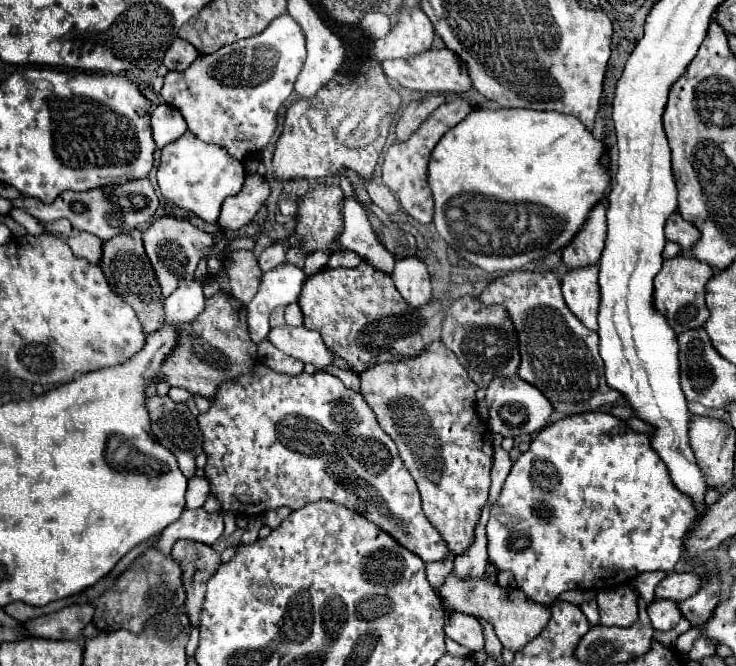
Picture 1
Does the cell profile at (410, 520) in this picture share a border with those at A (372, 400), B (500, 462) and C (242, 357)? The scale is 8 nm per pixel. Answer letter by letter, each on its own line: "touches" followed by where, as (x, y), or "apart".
A: touches (407, 469)
B: apart
C: touches (235, 377)

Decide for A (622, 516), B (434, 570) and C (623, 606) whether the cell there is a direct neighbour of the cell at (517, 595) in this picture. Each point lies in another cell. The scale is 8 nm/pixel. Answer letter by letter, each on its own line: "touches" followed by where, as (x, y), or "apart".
A: touches (530, 599)
B: touches (444, 579)
C: apart

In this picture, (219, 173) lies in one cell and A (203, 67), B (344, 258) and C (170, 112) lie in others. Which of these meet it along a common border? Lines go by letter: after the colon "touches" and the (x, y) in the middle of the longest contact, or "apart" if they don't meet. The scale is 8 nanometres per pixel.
A: touches (215, 144)
B: apart
C: touches (173, 140)

